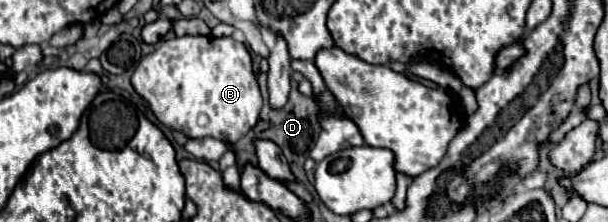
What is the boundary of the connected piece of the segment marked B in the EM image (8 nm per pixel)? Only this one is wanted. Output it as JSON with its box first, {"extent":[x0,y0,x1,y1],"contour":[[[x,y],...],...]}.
{"extent":[131,35,261,143],"contour":[[[185,35],[161,41],[153,53],[139,61],[131,83],[163,125],[185,133],[189,139],[215,137],[237,143],[255,127],[261,111],[251,53],[245,43],[233,37]]]}

